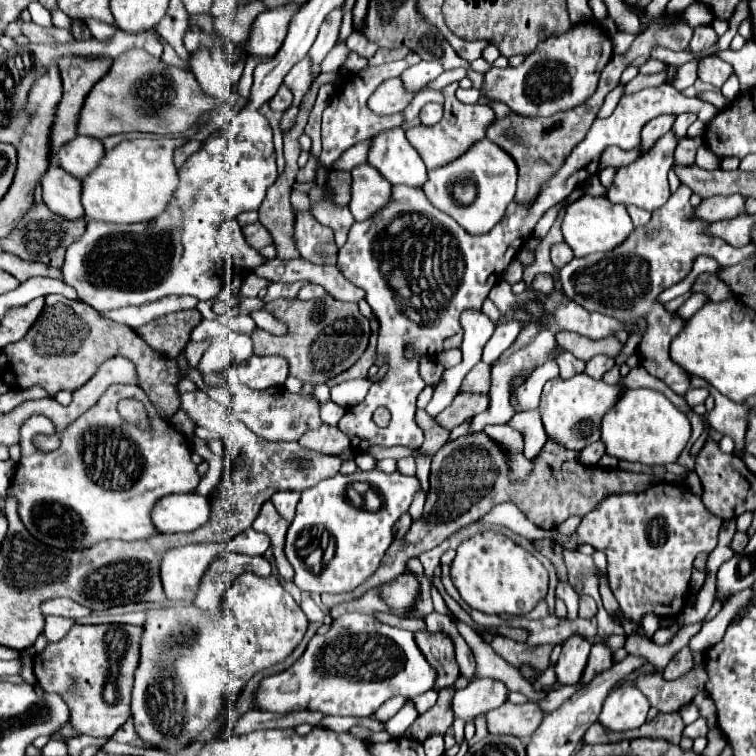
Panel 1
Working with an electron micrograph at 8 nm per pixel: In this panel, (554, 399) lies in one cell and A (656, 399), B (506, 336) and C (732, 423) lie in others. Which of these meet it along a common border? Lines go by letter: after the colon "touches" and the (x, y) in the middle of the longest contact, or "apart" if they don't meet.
A: touches (608, 409)
B: apart
C: apart

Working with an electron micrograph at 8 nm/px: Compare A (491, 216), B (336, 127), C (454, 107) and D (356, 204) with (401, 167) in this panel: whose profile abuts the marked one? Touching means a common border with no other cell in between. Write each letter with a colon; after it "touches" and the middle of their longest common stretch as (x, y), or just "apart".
A: touches (425, 179)
B: touches (385, 129)
C: touches (415, 150)
D: touches (380, 173)

